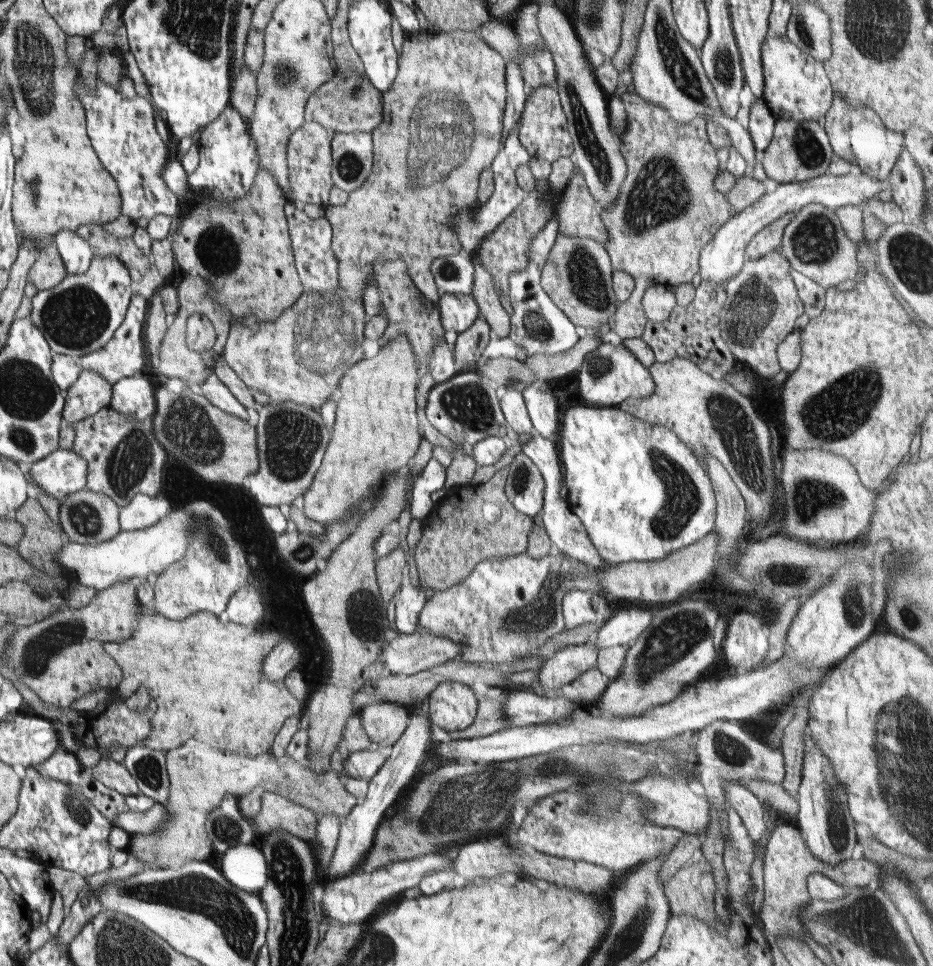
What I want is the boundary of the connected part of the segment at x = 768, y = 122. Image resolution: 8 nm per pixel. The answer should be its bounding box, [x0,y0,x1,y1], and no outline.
[749,100,776,155]

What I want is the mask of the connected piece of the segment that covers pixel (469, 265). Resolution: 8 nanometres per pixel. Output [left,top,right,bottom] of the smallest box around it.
[429,252,473,296]

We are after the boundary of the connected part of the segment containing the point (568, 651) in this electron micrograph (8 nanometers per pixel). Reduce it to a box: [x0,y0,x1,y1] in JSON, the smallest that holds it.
[539,640,599,695]

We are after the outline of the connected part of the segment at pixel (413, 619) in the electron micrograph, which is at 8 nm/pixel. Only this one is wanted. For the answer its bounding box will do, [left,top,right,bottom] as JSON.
[392,587,429,634]

